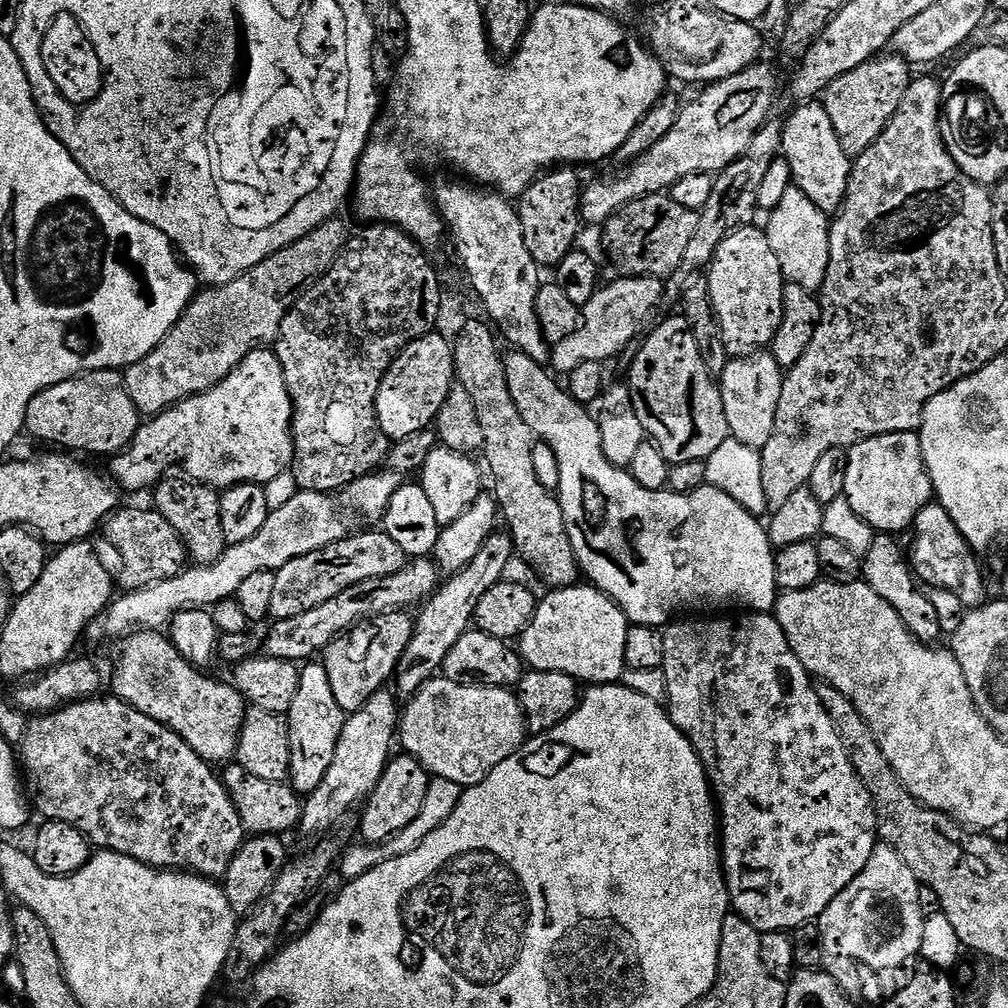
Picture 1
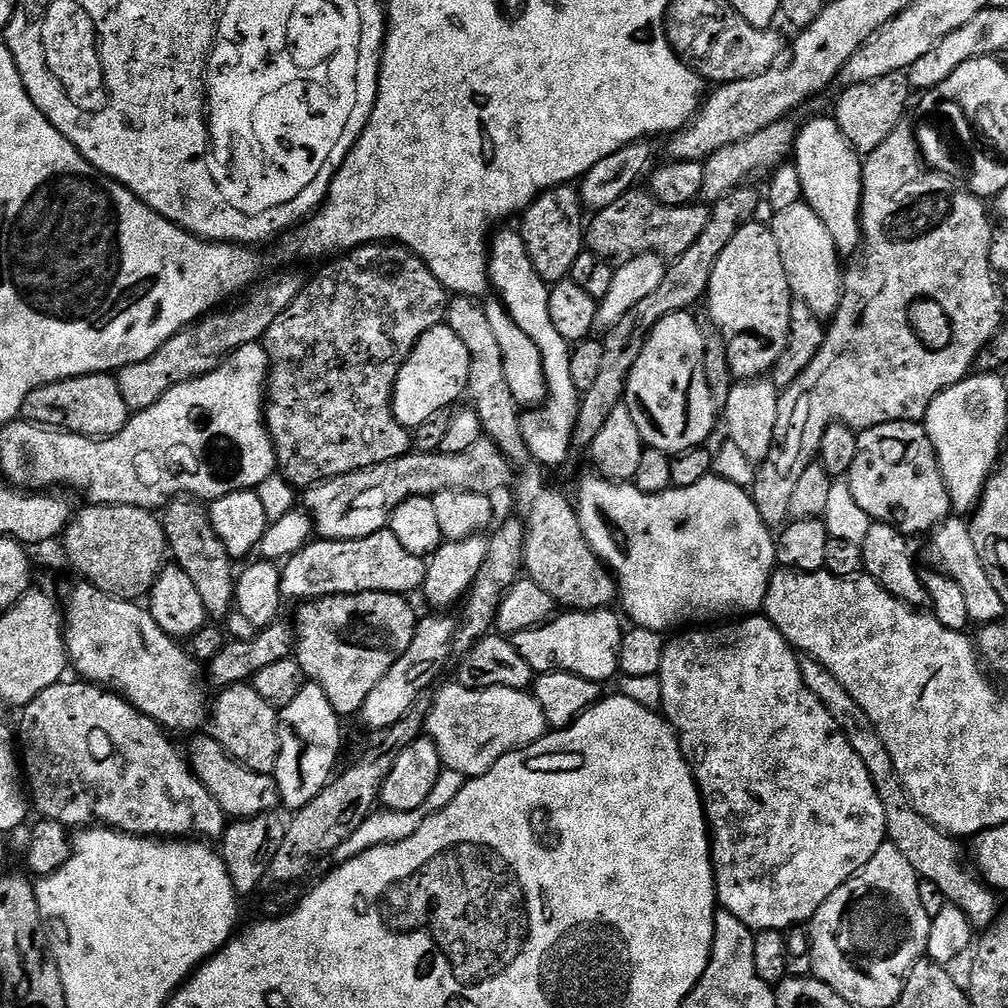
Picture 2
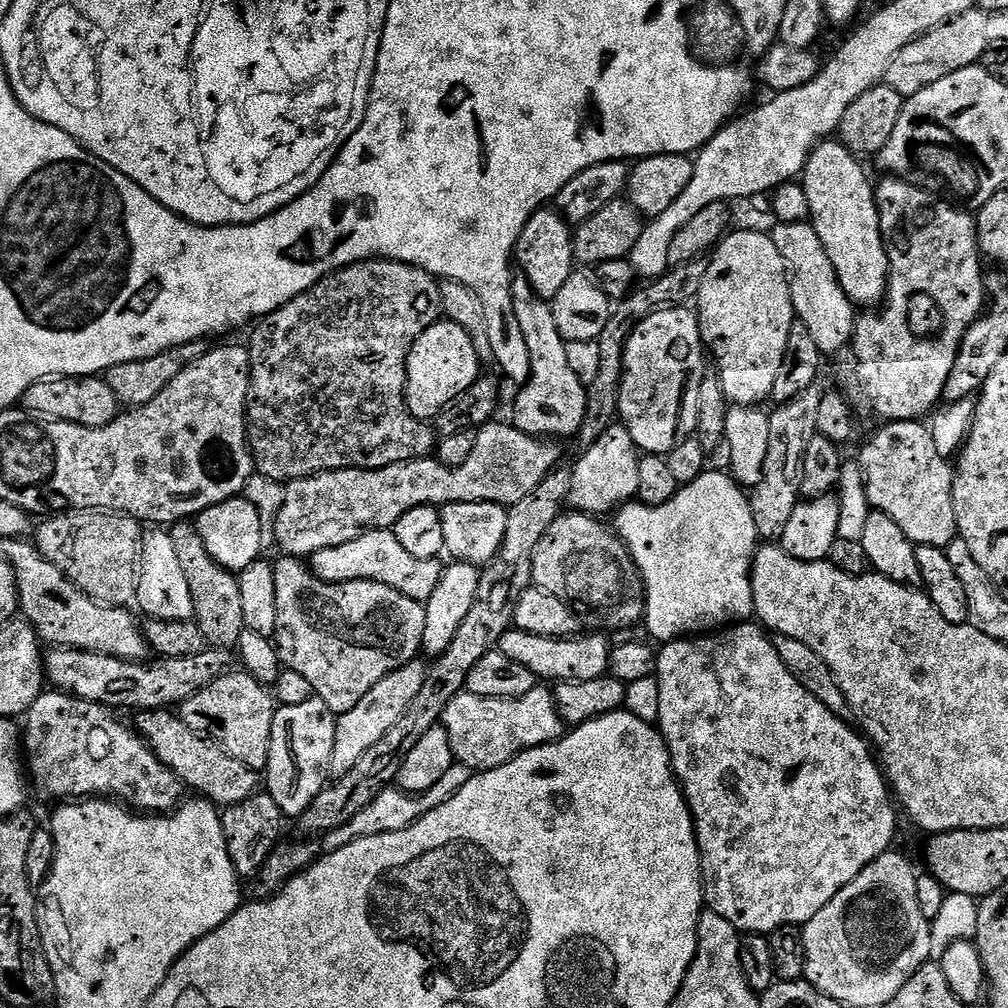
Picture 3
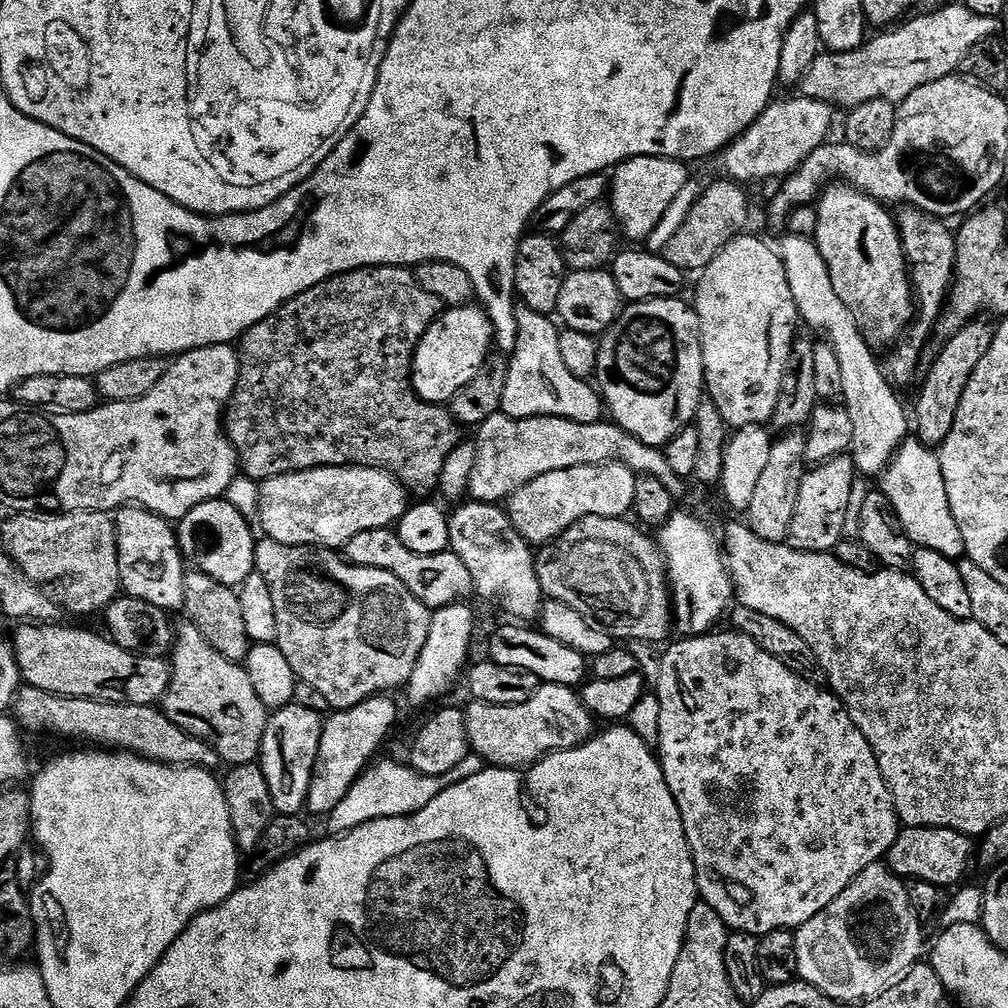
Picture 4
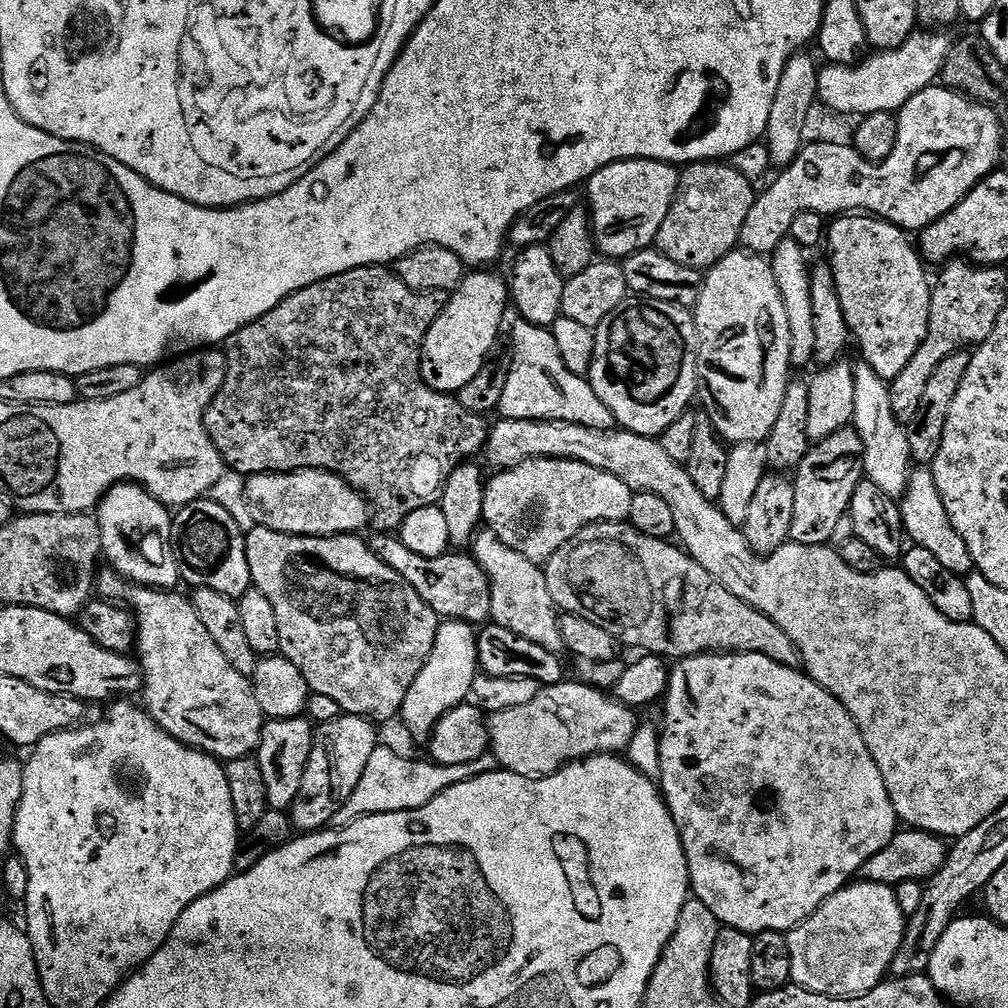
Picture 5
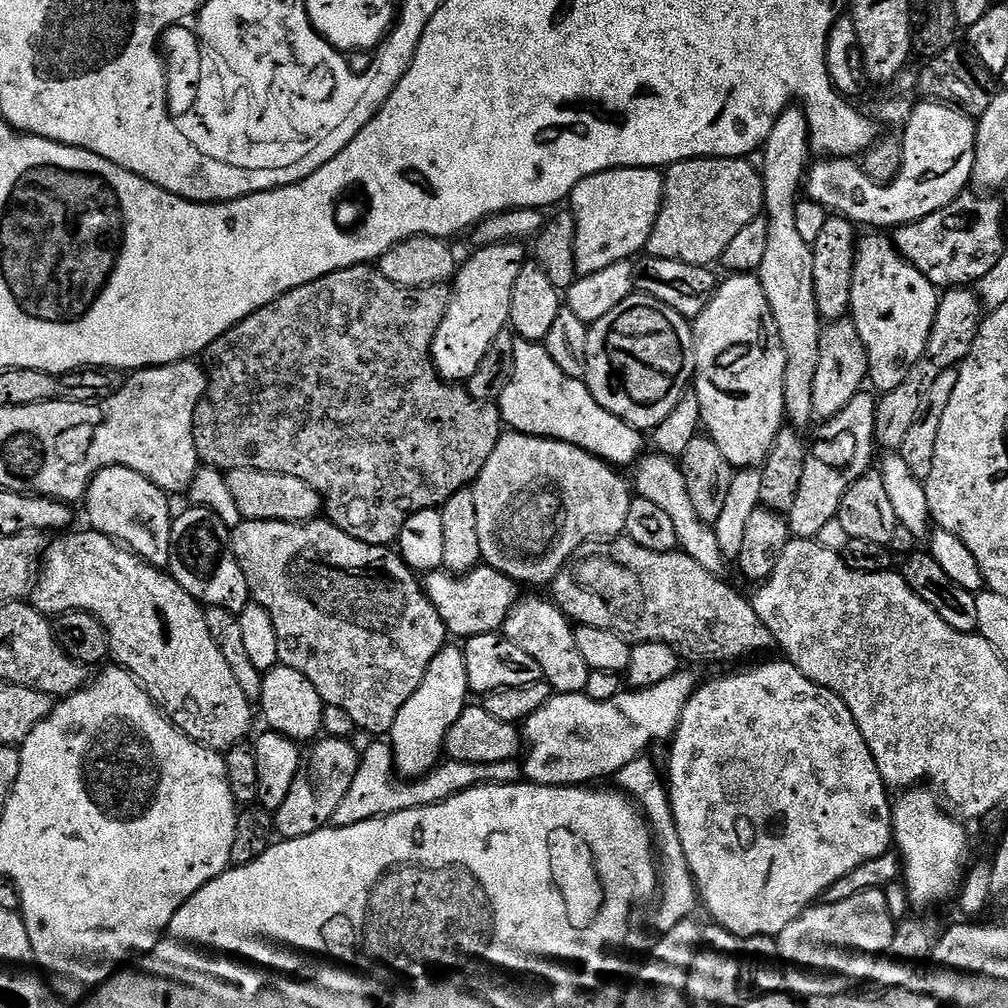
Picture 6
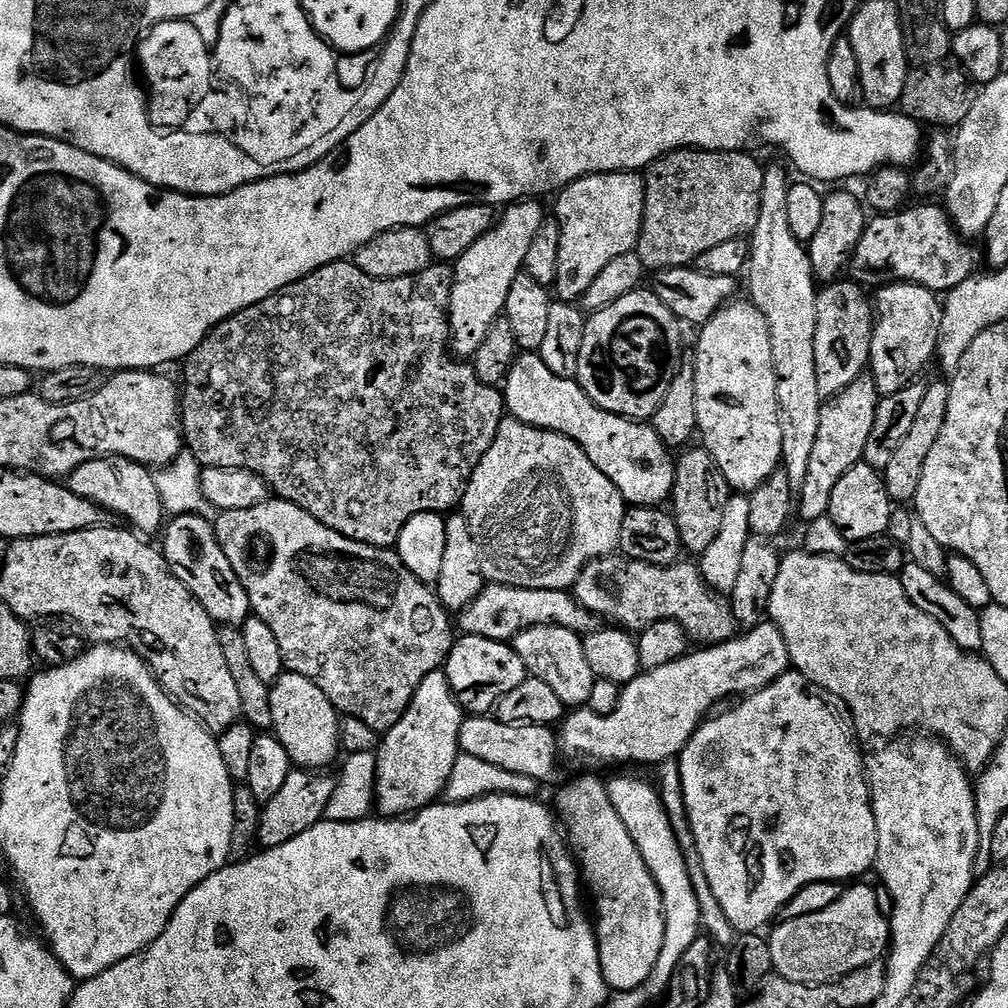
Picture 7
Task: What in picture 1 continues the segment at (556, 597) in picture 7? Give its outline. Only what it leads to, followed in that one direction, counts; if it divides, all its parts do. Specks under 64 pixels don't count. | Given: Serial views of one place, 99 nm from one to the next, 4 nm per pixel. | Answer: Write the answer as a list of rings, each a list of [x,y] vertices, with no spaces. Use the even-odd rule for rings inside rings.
[[[382,530],[360,532],[357,536],[345,535],[343,540],[322,550],[302,554],[302,558],[294,558],[286,562],[286,566],[276,569],[270,617],[277,621],[294,618],[294,614],[302,614],[302,610],[314,610],[314,606],[330,602],[334,594],[342,594],[342,590],[358,586],[358,582],[366,582],[370,578],[386,578],[386,574],[398,574],[398,570],[402,570],[409,559],[402,546],[398,546],[398,542],[394,542],[394,538]]]

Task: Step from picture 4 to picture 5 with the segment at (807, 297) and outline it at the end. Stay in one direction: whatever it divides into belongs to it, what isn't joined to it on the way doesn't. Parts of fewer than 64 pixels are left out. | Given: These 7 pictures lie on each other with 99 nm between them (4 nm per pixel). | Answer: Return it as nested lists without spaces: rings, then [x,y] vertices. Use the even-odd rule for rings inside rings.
[[[863,362],[853,367],[854,374],[854,418],[852,424],[862,438],[864,447],[864,474],[885,494],[903,497],[908,489],[908,478],[914,471],[914,461],[910,454],[908,429],[901,424],[890,404],[889,381],[878,378],[874,370]]]

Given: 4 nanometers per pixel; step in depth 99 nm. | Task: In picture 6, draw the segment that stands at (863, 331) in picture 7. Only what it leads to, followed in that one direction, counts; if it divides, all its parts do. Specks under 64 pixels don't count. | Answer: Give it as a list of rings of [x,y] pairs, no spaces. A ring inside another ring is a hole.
[[[841,318],[825,323],[820,330],[820,349],[818,350],[818,370],[814,374],[814,404],[812,415],[823,422],[834,418],[865,387],[868,380],[868,355],[866,346],[858,334],[856,324],[851,318]]]

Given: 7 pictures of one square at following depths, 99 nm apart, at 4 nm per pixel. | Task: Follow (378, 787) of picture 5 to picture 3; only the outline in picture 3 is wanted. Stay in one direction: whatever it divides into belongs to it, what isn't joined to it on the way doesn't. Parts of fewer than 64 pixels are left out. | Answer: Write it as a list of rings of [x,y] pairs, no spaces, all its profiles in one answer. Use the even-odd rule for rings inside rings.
[[[453,762],[450,770],[446,770],[445,776],[440,781],[434,782],[434,786],[430,786],[430,790],[425,792],[403,792],[401,788],[395,786],[384,788],[382,794],[378,794],[378,798],[374,798],[364,810],[358,810],[358,814],[354,814],[354,818],[350,818],[350,822],[323,833],[323,851],[325,853],[337,852],[339,848],[358,838],[406,830],[406,826],[418,822],[418,818],[430,814],[430,810],[442,806],[442,802],[446,802],[455,792],[462,790],[462,786],[466,786],[466,782],[470,782],[472,775],[474,773],[471,768],[467,768],[465,764]]]

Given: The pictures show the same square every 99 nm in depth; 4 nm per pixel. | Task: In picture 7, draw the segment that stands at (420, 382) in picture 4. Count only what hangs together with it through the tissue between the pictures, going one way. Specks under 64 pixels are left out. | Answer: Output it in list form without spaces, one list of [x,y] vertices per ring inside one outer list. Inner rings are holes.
[[[525,198],[509,204],[499,213],[490,231],[482,234],[466,254],[454,261],[452,274],[452,293],[448,303],[448,327],[450,329],[450,348],[457,357],[475,357],[478,346],[486,339],[486,330],[494,321],[501,319],[506,306],[506,294],[514,286],[514,278],[524,271],[526,254],[530,250],[538,229],[546,218],[543,203]]]

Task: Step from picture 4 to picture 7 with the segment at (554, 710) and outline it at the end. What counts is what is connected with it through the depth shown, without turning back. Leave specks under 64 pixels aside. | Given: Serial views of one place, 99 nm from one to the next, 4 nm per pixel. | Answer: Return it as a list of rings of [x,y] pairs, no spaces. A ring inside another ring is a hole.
[[[771,622],[745,631],[724,644],[704,646],[689,651],[670,666],[658,666],[653,672],[641,671],[629,684],[623,685],[620,701],[609,716],[599,716],[586,706],[569,711],[558,728],[558,744],[568,756],[585,756],[600,764],[660,764],[663,760],[679,757],[690,738],[709,719],[712,707],[727,696],[743,698],[753,692],[761,692],[767,684],[773,684],[779,676],[789,671],[788,647],[780,633],[780,627]]]

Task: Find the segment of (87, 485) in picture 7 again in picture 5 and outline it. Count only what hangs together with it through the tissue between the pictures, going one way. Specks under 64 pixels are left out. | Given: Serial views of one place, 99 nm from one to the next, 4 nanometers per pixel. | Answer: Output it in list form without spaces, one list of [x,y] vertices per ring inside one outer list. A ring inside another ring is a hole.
[[[115,484],[96,505],[94,515],[100,531],[102,556],[107,563],[108,560],[112,563],[109,564],[111,571],[119,572],[125,580],[134,584],[141,584],[143,588],[172,590],[181,583],[178,562],[172,553],[173,513],[168,505],[158,502],[145,488],[138,484]]]

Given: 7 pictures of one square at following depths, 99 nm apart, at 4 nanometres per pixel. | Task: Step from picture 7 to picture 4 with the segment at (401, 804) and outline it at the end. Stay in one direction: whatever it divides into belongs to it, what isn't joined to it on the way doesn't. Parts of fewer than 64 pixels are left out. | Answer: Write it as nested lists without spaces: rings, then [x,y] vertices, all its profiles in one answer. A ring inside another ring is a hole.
[[[461,602],[433,611],[430,634],[426,634],[426,646],[422,646],[422,654],[418,654],[418,666],[414,666],[414,674],[410,674],[406,685],[410,703],[428,704],[431,700],[440,700],[455,686],[459,676],[461,679],[469,663],[472,635],[476,632],[476,616],[468,606]]]

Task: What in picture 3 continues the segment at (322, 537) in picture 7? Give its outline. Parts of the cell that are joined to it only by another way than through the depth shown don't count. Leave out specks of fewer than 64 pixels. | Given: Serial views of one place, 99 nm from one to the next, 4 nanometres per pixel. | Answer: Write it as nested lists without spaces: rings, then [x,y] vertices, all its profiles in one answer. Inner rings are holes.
[[[287,554],[272,564],[274,586],[278,593],[278,626],[274,643],[280,656],[280,663],[294,674],[310,681],[315,699],[326,702],[337,714],[354,710],[363,696],[386,674],[406,666],[421,655],[426,634],[426,610],[421,601],[406,598],[382,582],[355,580],[354,582],[326,582],[318,579],[303,559]]]

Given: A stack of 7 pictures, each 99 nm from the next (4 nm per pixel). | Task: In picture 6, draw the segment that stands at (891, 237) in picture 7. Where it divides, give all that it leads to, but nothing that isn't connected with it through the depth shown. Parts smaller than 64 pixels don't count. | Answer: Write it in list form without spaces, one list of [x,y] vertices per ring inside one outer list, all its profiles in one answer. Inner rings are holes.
[[[971,194],[960,196],[954,202],[950,202],[950,206],[942,210],[934,210],[934,214],[918,222],[910,222],[895,229],[894,245],[900,252],[900,257],[910,266],[914,266],[914,270],[918,270],[918,274],[925,276],[938,290],[975,285],[982,278],[986,278],[986,274],[990,274],[994,266],[998,266],[998,258],[1002,258],[1002,254],[1006,251],[1003,206],[992,197],[995,195],[976,195],[980,196],[971,196]]]

